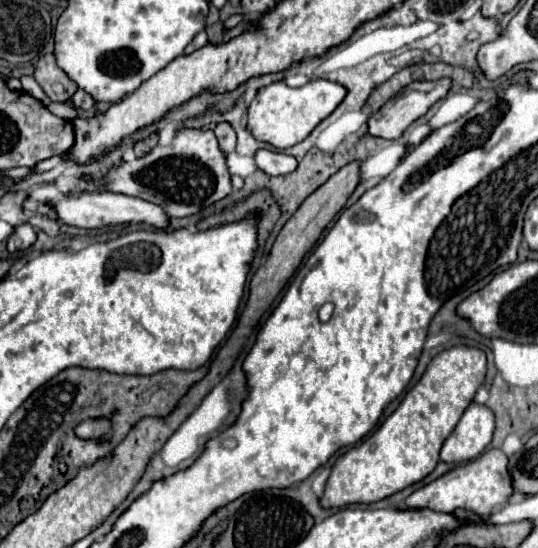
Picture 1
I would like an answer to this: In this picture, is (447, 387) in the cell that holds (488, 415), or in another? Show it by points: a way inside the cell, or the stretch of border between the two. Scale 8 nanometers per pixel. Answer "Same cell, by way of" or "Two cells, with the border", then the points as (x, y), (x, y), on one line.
Two cells, with the border (440, 461), (440, 452), (444, 442), (460, 421), (464, 410), (473, 401)

